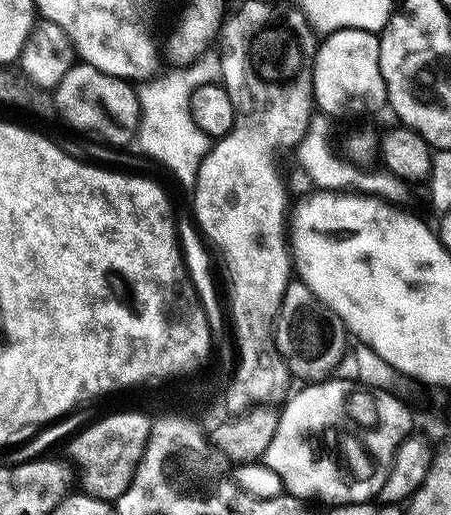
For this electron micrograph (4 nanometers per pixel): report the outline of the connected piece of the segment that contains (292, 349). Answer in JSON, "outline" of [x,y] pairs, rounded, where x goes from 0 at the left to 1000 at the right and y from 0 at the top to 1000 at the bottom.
{"outline":[[[667,548],[636,553],[623,579],[619,608],[610,619],[610,670],[619,691],[636,707],[647,732],[663,742],[705,742],[723,738],[741,724],[763,683],[772,682],[774,647],[761,635],[752,614],[729,602],[701,579],[694,563]]]}

